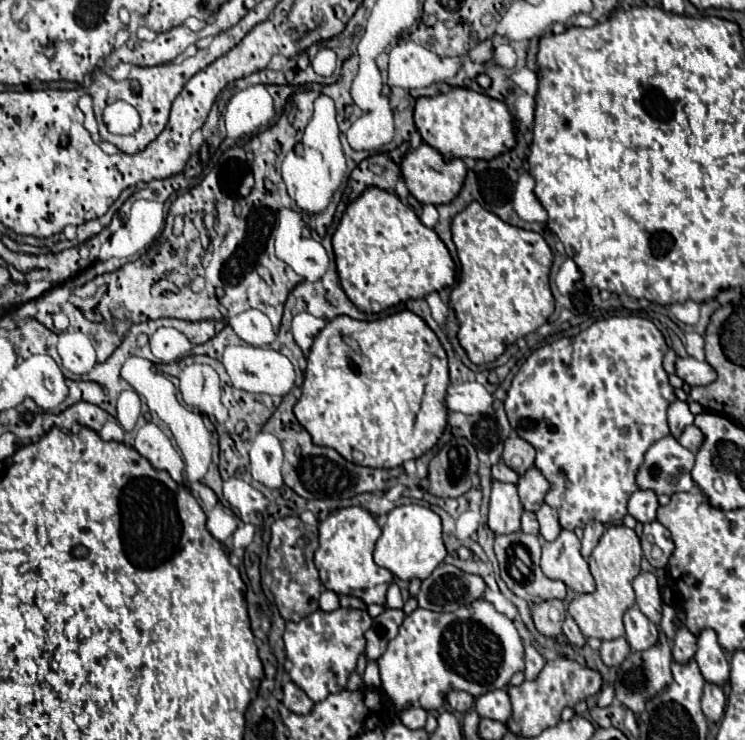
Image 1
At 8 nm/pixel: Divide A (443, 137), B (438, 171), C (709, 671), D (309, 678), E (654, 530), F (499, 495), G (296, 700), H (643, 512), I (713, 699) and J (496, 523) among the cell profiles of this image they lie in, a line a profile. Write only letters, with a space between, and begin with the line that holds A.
A
B
C
D
E
F J
G
H
I

